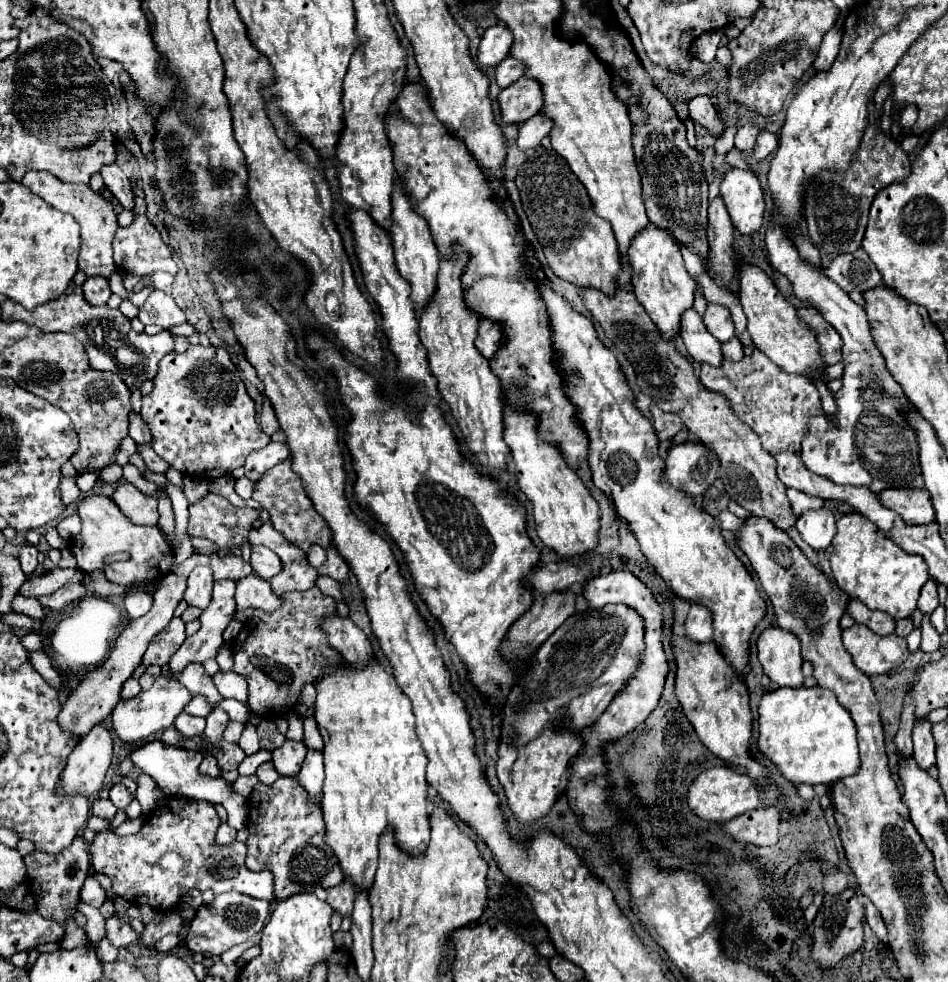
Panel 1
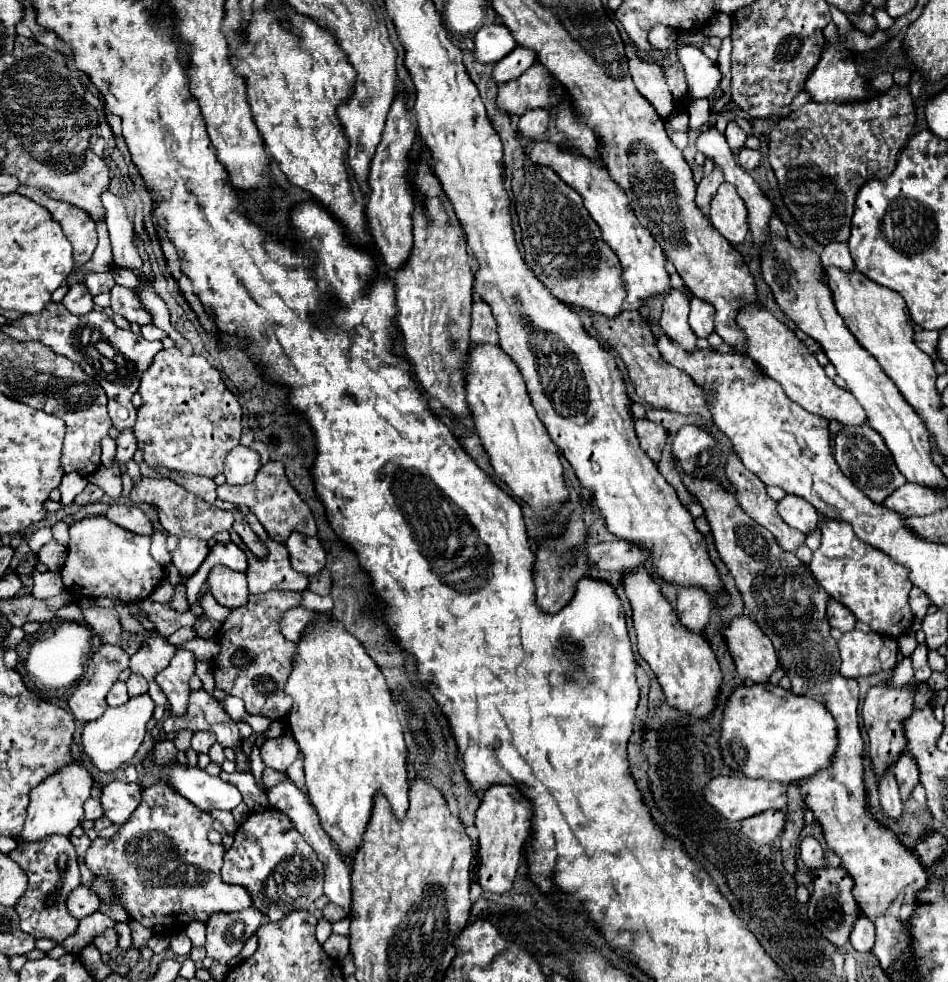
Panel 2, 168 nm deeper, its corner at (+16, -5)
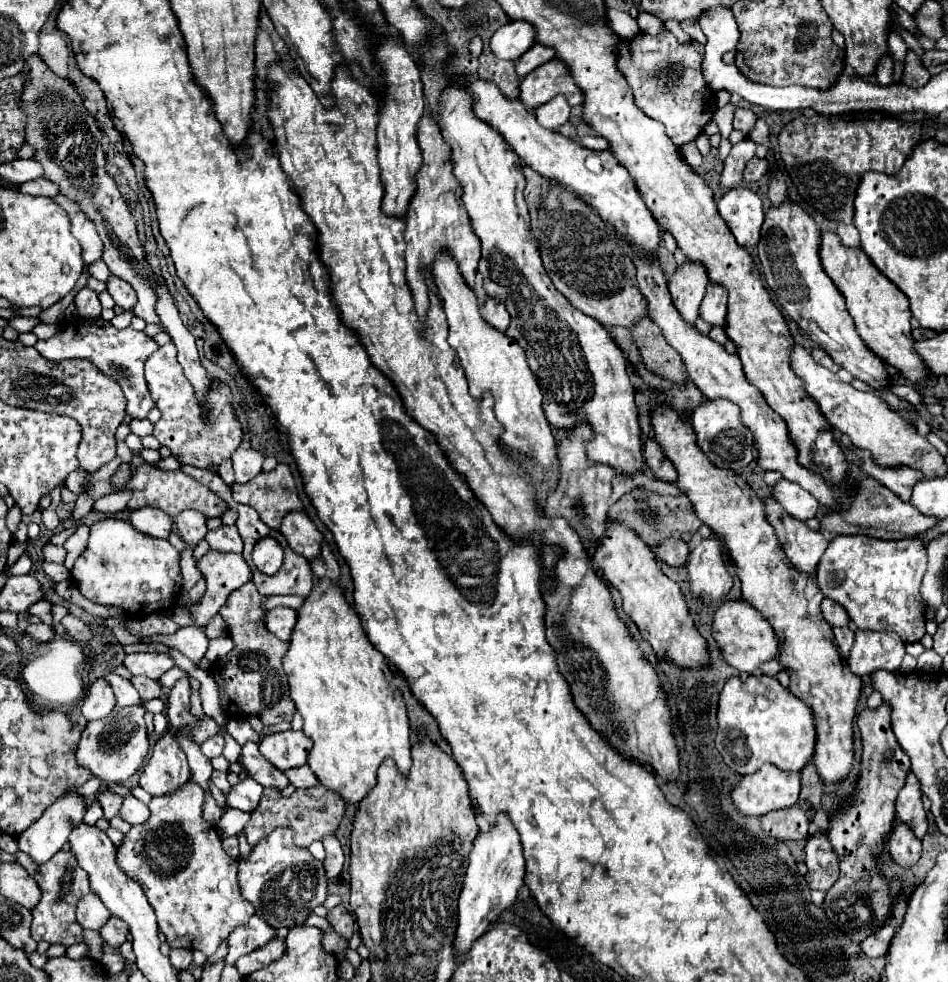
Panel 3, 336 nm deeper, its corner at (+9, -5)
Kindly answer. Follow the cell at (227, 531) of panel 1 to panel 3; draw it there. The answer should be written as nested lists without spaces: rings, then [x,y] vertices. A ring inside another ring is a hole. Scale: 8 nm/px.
[[[141,464],[133,472],[127,488],[133,490],[133,498],[127,504],[131,510],[151,506],[151,508],[163,510],[171,518],[179,516],[179,512],[183,512],[183,510],[197,510],[205,518],[221,518],[223,512],[229,508],[219,496],[215,496],[211,490],[201,486],[191,476],[185,476],[181,470],[157,470],[157,468],[151,468],[149,464]]]

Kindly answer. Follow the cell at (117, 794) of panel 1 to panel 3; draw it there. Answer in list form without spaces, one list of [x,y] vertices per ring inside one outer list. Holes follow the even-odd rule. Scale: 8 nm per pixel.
[[[129,794],[123,798],[123,806],[119,810],[119,816],[129,824],[143,824],[149,816],[149,808],[147,808],[147,804],[143,804],[141,800],[137,800],[135,796]]]

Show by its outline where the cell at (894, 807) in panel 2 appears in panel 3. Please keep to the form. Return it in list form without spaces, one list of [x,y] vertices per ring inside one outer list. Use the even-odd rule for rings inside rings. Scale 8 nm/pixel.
[[[895,822],[889,834],[889,850],[897,864],[913,866],[921,856],[921,842],[915,838],[911,828],[905,822]]]

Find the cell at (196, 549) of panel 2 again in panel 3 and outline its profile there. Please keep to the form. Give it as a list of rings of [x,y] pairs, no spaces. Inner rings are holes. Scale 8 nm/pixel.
[[[181,512],[177,518],[175,518],[175,528],[179,532],[179,536],[183,538],[185,544],[189,546],[195,546],[199,544],[205,534],[207,534],[207,524],[205,524],[205,516],[199,514],[199,512]]]

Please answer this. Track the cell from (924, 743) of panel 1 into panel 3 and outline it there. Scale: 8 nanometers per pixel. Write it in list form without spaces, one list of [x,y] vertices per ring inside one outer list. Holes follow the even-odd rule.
[[[909,772],[905,786],[901,788],[901,792],[897,796],[897,816],[899,816],[899,820],[907,820],[907,824],[911,826],[911,830],[915,832],[917,838],[923,838],[929,828],[929,820],[923,810],[921,794],[923,794],[921,782],[915,778],[913,772]]]

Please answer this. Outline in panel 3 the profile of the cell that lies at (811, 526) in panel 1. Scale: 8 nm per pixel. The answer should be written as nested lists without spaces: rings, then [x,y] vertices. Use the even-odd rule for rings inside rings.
[[[781,480],[773,488],[773,496],[787,510],[789,516],[793,516],[801,522],[807,522],[817,516],[819,502],[807,490],[803,490],[799,484],[793,484],[789,480]]]

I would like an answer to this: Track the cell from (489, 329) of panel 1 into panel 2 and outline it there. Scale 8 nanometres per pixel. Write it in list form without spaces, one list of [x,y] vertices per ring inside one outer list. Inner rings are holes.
[[[476,298],[472,306],[472,330],[470,330],[472,344],[498,344],[496,334],[496,320],[492,316],[490,306]]]

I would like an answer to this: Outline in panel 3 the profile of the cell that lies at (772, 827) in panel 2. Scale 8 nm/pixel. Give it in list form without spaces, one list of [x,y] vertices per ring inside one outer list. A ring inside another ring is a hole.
[[[799,806],[775,810],[761,816],[761,826],[767,836],[777,840],[805,840],[807,834],[807,814]]]

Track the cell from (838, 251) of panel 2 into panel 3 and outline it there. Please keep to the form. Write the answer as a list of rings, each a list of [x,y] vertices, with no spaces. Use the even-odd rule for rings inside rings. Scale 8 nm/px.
[[[841,224],[837,228],[837,234],[839,234],[845,248],[859,248],[859,232],[857,232],[857,228],[853,224],[849,224],[849,226]]]

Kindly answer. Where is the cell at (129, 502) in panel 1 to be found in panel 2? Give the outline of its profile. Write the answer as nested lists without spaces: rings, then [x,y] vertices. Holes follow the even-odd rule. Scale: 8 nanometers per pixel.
[[[112,502],[106,518],[112,520],[114,524],[134,532],[134,534],[152,534],[154,532],[154,524],[150,522],[150,518],[134,504],[122,504],[122,502]]]

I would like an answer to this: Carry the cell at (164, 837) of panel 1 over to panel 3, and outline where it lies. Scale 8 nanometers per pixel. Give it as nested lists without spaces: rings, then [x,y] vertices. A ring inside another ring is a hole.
[[[185,782],[183,788],[177,788],[169,796],[155,796],[149,802],[151,816],[145,824],[131,826],[125,834],[123,844],[117,846],[117,866],[141,884],[149,904],[153,906],[159,922],[159,930],[165,934],[167,944],[171,948],[187,948],[187,950],[201,950],[203,954],[211,956],[221,942],[227,940],[229,932],[235,926],[245,924],[255,908],[251,908],[249,900],[243,900],[237,888],[237,860],[229,858],[221,848],[221,838],[217,830],[203,820],[201,806],[203,806],[205,790],[195,782]]]

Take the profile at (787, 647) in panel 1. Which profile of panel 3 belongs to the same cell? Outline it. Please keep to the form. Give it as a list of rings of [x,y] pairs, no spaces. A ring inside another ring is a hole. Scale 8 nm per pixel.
[[[727,600],[717,608],[713,636],[723,652],[723,658],[743,674],[753,674],[761,664],[775,660],[779,652],[779,638],[775,636],[773,628],[767,624],[767,620],[763,620],[763,616],[759,616],[759,612],[755,612],[755,608],[743,600]]]

